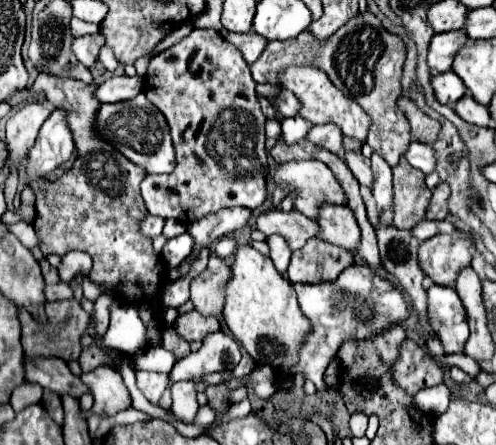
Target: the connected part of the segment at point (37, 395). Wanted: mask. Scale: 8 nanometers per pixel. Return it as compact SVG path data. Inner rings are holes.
M24 382L24 384L16 386L16 390L12 392L10 404L12 404L12 408L16 412L20 412L20 410L24 410L30 404L38 404L40 398L42 398L42 386L36 386L36 384L30 386L28 382Z

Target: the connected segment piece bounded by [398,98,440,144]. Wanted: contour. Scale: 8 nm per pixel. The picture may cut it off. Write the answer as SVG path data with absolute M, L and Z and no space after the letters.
M400 98L398 100L400 110L404 110L404 114L408 114L408 124L410 124L410 134L416 142L424 142L424 144L432 144L436 140L436 134L440 130L440 124L432 118L428 118L424 112L420 112L416 108L416 104L408 98Z

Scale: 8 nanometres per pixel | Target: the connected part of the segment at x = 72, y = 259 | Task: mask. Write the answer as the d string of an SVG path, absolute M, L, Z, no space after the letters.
M68 252L62 258L62 264L58 268L60 272L60 282L70 282L74 278L74 274L88 274L90 272L90 254L86 252Z

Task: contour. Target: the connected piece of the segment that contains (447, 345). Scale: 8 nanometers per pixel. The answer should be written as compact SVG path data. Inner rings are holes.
M434 284L428 292L428 322L444 346L446 354L462 354L468 340L464 306L450 286Z

